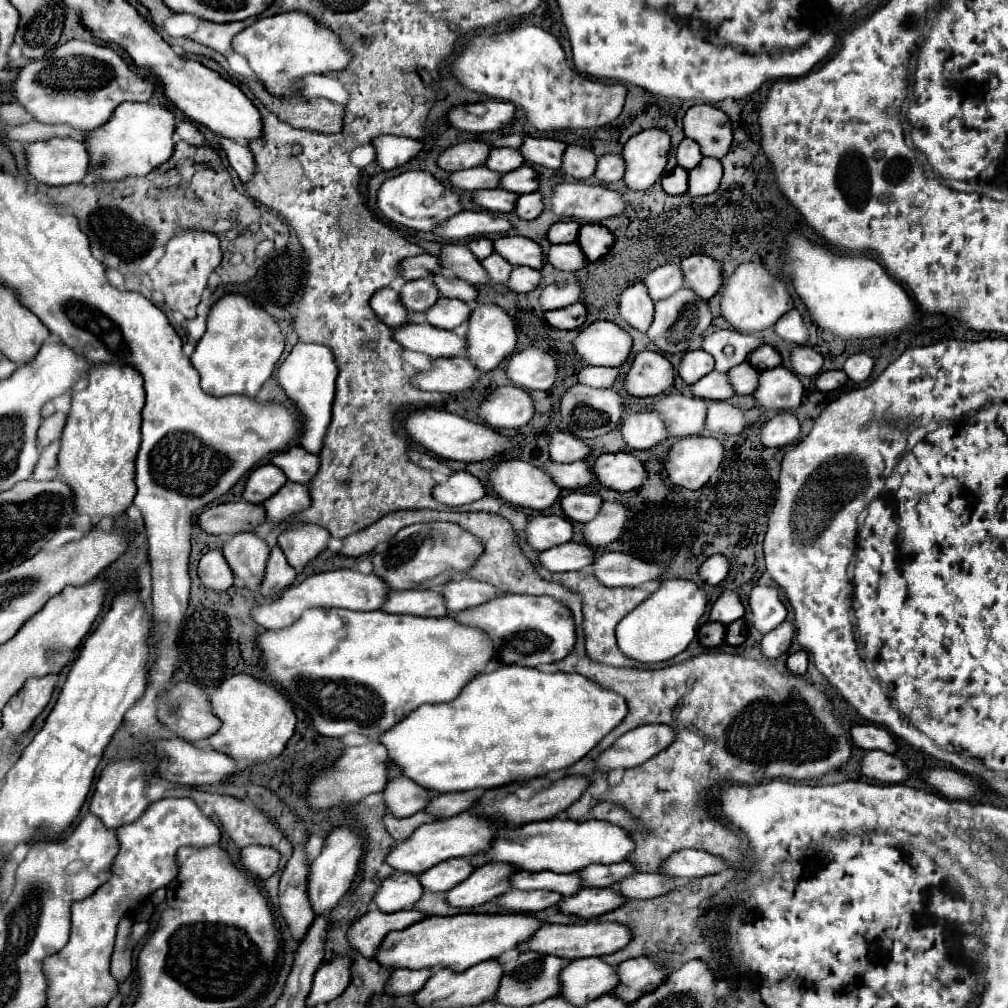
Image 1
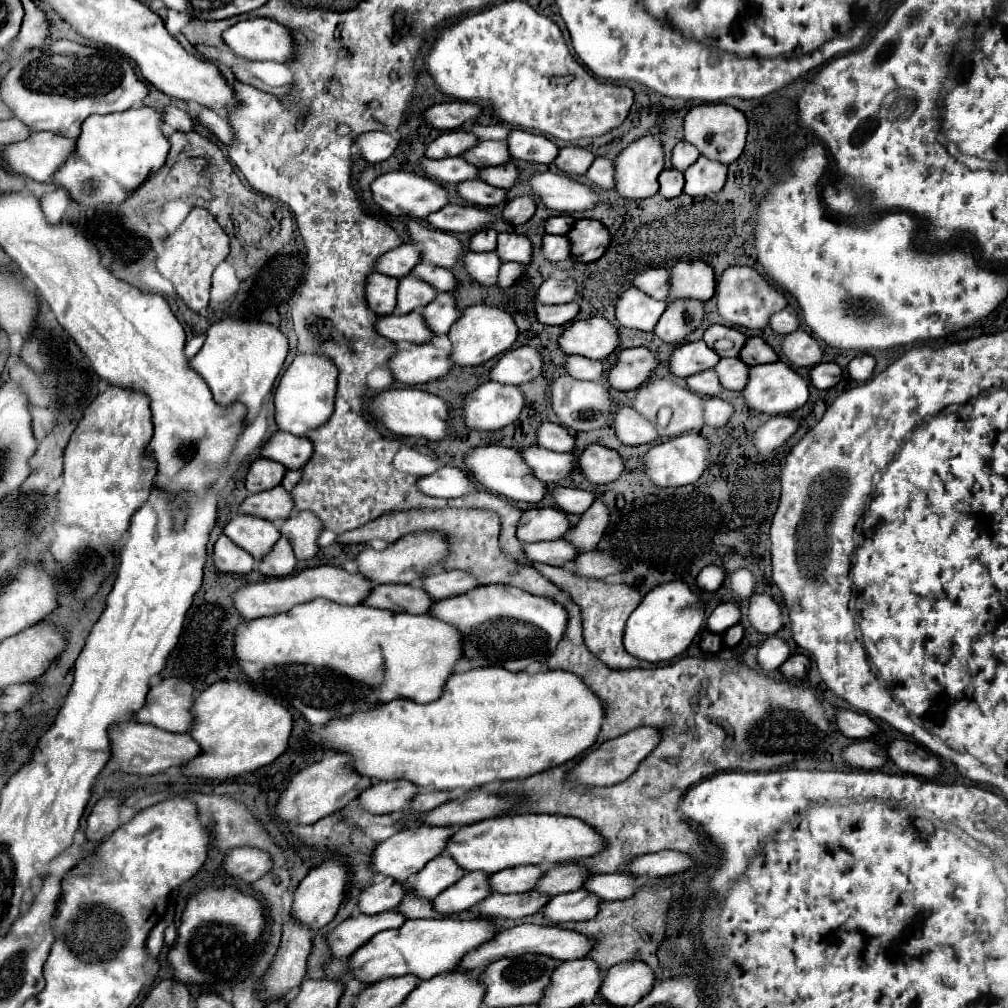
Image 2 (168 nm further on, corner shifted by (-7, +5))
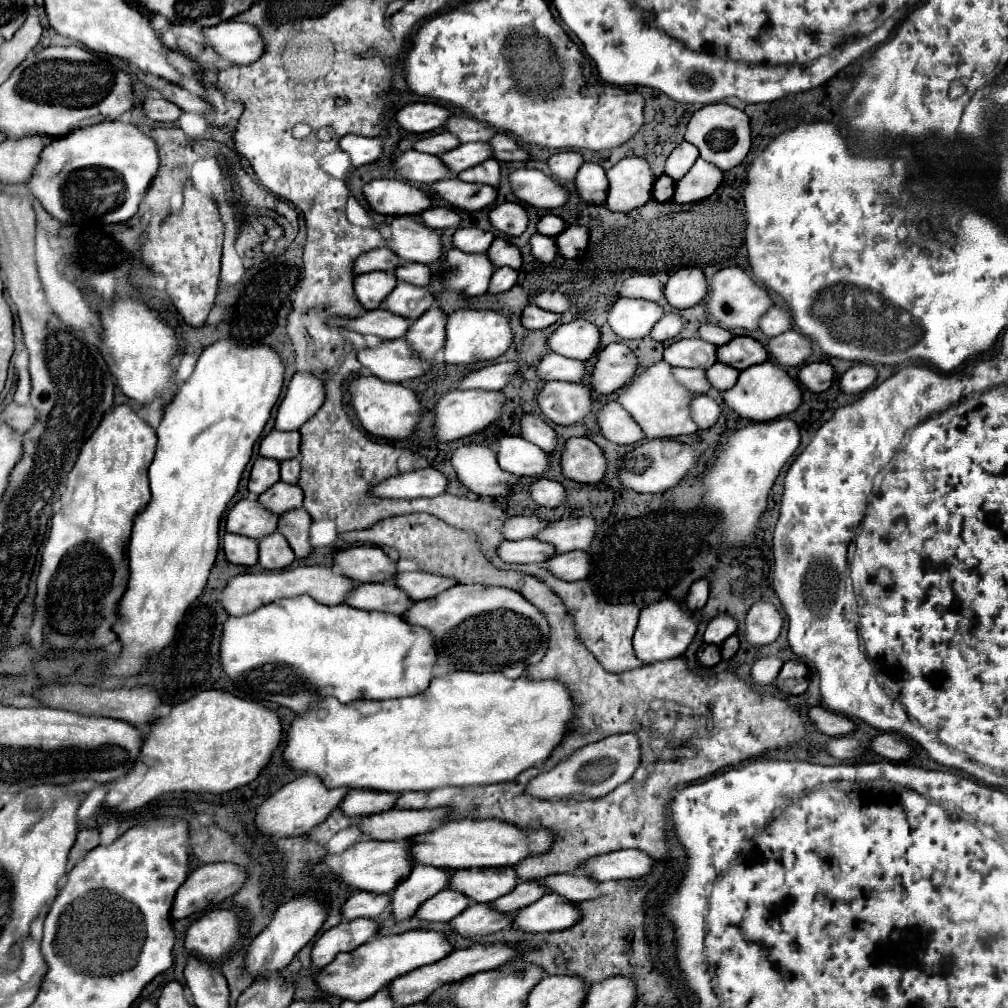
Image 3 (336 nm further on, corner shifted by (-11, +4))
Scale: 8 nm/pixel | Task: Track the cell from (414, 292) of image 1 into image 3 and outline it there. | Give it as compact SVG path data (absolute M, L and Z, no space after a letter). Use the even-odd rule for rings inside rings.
M398 282L396 288L382 300L384 310L404 316L410 322L418 320L432 304L434 304L434 296L426 288L404 282Z

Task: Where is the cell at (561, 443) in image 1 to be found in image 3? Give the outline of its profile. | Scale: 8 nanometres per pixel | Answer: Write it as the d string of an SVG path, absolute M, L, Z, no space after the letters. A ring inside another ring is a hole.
M524 414L520 418L520 436L536 444L544 452L552 452L556 446L556 432L540 416Z

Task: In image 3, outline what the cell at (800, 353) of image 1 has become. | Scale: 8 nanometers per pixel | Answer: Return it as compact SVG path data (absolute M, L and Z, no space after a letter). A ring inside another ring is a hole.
M788 330L770 338L768 354L780 366L800 366L812 354L812 342L800 332Z

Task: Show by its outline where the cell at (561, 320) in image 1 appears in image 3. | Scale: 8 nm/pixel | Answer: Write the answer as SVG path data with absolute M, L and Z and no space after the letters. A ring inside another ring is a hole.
M528 304L522 312L522 326L526 330L542 330L542 328L548 328L550 324L554 324L558 320L560 320L560 316L546 312L542 308L536 308L534 304Z

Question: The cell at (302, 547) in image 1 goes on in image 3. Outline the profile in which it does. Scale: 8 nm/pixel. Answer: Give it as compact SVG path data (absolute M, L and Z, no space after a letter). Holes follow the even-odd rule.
M294 508L290 512L284 512L278 518L278 532L288 540L288 544L292 546L298 558L308 556L312 550L310 534L308 534L310 524L312 524L312 518L304 508Z

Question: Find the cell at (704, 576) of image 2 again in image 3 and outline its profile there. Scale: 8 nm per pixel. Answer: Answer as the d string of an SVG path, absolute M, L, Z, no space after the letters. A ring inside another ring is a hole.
M698 580L698 582L694 582L694 584L690 586L690 590L688 590L686 600L684 600L686 608L688 608L690 612L700 610L700 608L706 604L706 600L708 600L708 590L710 590L708 580Z

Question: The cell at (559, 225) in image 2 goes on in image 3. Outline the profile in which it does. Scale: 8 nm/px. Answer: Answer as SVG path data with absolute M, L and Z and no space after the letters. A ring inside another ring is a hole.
M546 214L546 216L542 216L542 218L538 220L536 228L538 228L538 232L540 232L540 234L550 236L550 238L556 238L556 236L566 228L566 224L564 224L564 220L562 220L562 218L552 216L552 214Z

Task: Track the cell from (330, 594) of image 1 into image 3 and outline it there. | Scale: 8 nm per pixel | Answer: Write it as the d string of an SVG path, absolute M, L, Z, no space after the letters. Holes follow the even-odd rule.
M298 566L298 568L288 568L288 570L278 570L278 572L260 572L260 574L238 574L226 582L226 588L220 594L220 606L230 614L230 616L242 616L248 612L254 612L262 604L270 604L280 598L294 598L308 594L320 604L342 604L344 596L354 588L354 584L330 568L322 566Z

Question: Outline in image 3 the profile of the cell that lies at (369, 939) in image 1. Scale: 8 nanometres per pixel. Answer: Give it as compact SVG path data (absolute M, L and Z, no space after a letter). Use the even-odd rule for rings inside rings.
M358 918L354 922L340 922L338 926L326 930L316 942L310 952L312 966L322 968L334 960L338 952L350 952L360 944L368 942L376 934L378 926L374 920Z

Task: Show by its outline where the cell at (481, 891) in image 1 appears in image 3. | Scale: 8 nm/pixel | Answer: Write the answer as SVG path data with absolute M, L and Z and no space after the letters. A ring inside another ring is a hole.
M442 890L424 902L420 910L416 910L416 916L426 922L450 922L460 912L464 912L466 906L468 906L466 896L460 896L460 892Z

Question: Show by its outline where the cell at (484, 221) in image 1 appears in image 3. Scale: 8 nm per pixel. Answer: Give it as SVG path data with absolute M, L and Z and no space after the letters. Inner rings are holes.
M428 208L420 214L422 218L422 224L432 228L432 230L438 230L438 228L450 228L450 226L458 226L460 222L460 216L452 210L452 208Z

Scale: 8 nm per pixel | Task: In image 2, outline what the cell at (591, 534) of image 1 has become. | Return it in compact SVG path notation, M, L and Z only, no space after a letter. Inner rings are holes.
M596 501L580 517L580 523L564 535L564 539L574 543L580 551L590 551L598 545L598 541L602 539L602 535L608 529L608 525L610 525L610 509L606 507L606 503Z

